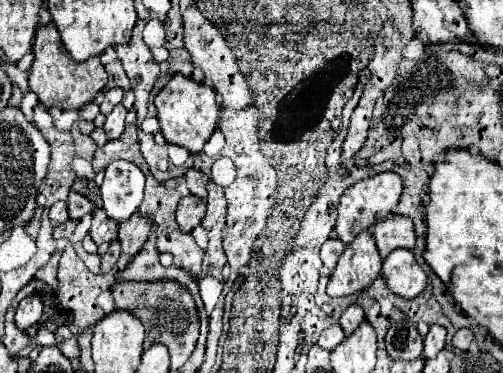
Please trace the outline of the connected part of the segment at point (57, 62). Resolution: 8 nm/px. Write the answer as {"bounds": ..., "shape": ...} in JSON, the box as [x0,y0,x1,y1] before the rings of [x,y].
{"bounds":[29,23,107,109],"shape":[[[53,23],[41,27],[35,35],[35,61],[29,69],[29,89],[39,97],[39,101],[51,109],[81,109],[83,105],[91,103],[95,95],[107,85],[107,71],[99,63],[99,57],[91,57],[83,63],[75,63],[71,55],[67,55],[59,31]]]}

